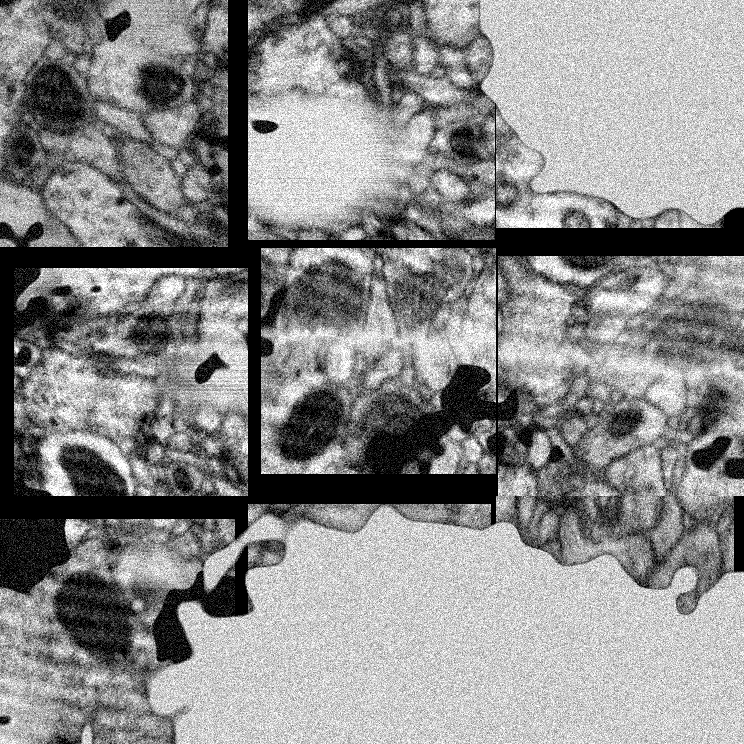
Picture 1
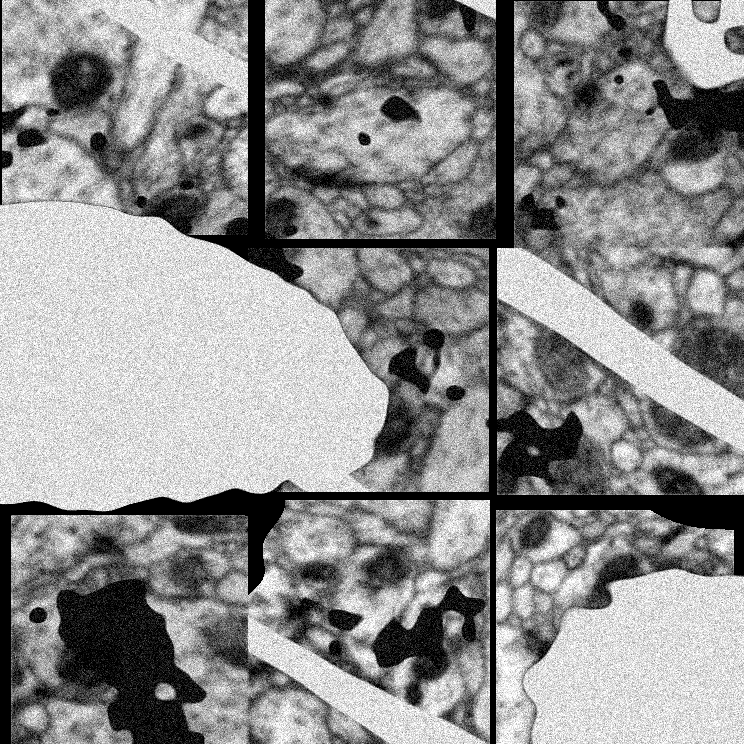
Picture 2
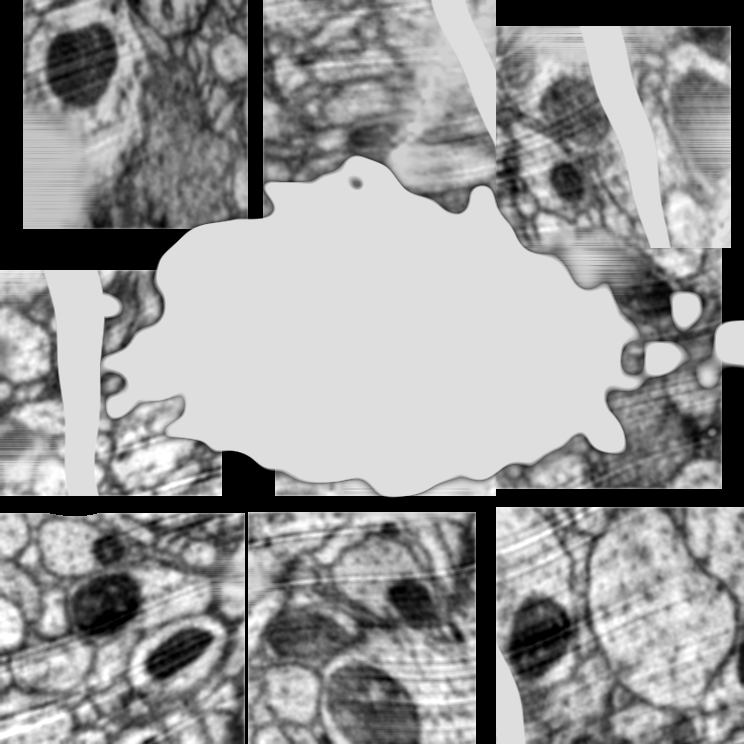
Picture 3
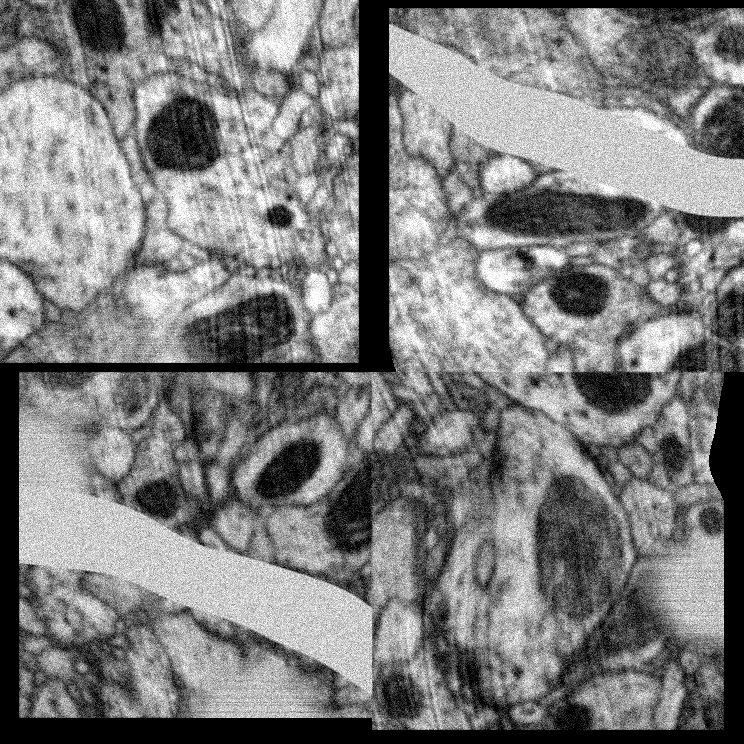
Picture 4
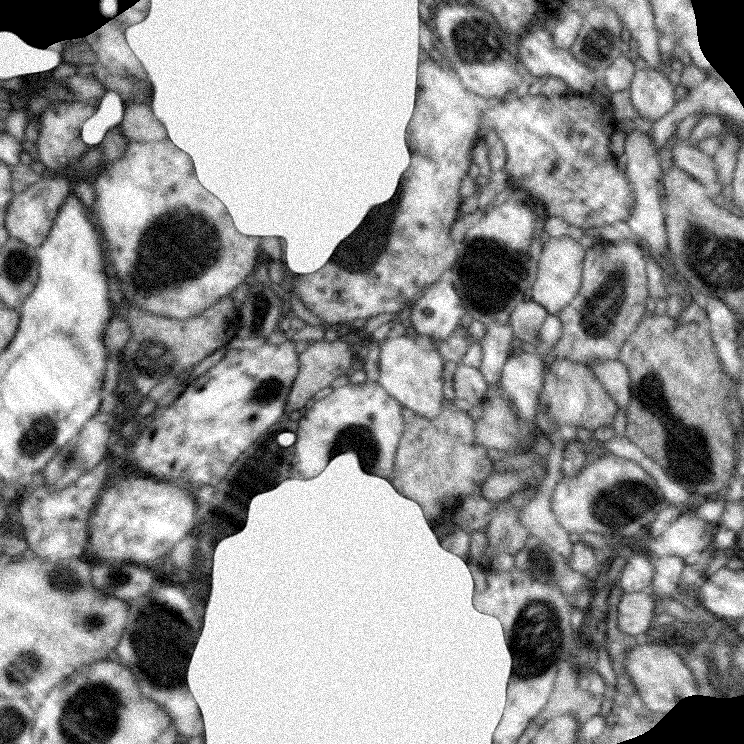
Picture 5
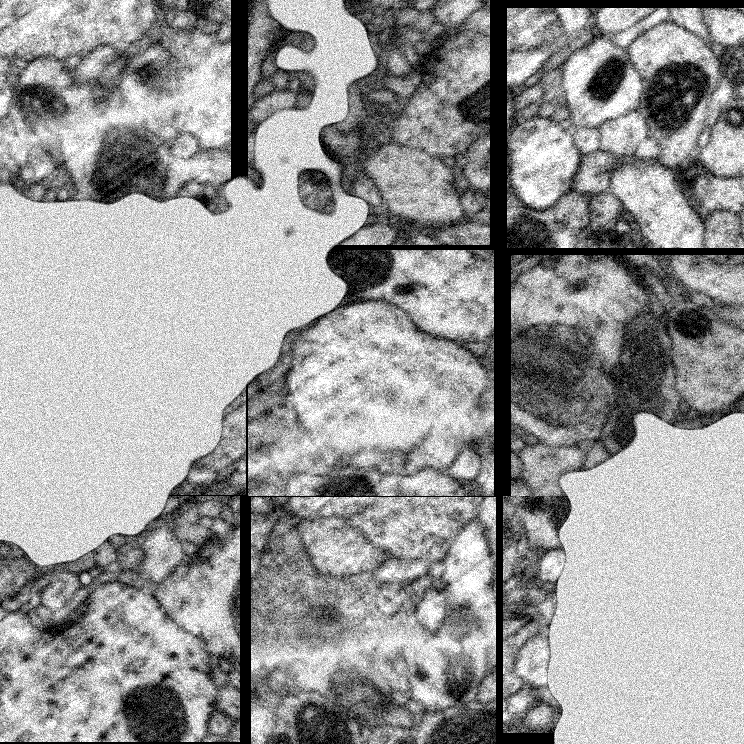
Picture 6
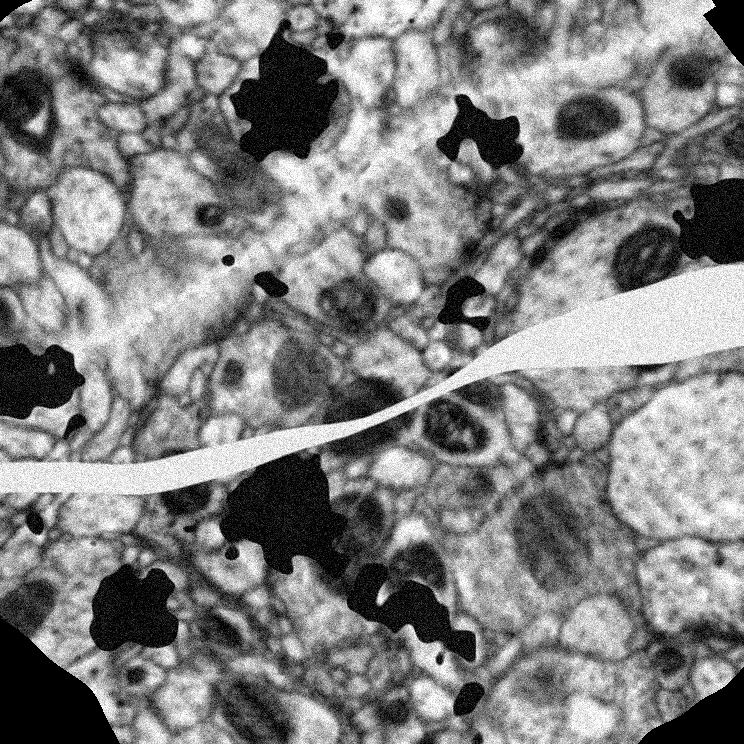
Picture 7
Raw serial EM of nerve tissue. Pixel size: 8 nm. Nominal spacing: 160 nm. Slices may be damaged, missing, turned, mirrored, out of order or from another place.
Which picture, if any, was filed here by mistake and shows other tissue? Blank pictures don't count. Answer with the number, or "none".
5

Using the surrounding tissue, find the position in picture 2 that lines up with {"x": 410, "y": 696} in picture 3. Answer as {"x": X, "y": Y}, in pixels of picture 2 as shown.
{"x": 213, "y": 665}

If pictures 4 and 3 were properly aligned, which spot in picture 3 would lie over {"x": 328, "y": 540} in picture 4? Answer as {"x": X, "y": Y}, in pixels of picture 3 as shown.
{"x": 154, "y": 590}

